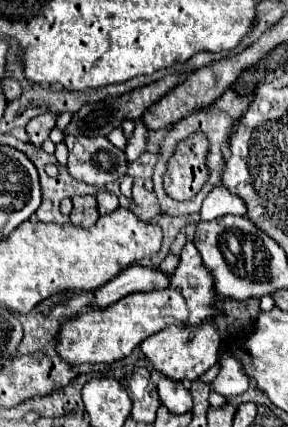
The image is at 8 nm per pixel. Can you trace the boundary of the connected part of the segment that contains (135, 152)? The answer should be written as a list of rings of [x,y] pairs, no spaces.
[[[135,121],[135,133],[133,133],[133,137],[127,141],[127,145],[125,145],[125,157],[127,157],[129,161],[135,161],[135,159],[145,151],[147,133],[149,133],[149,131],[143,129],[139,121]]]

